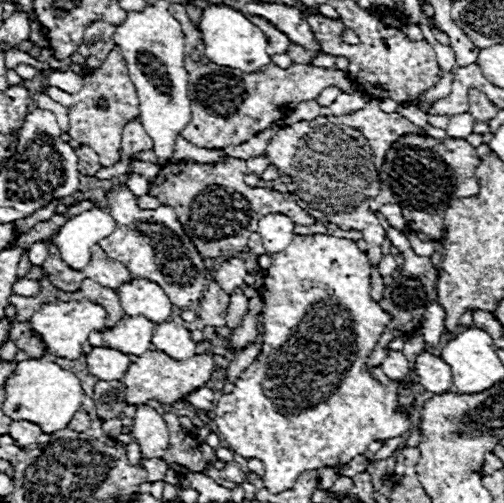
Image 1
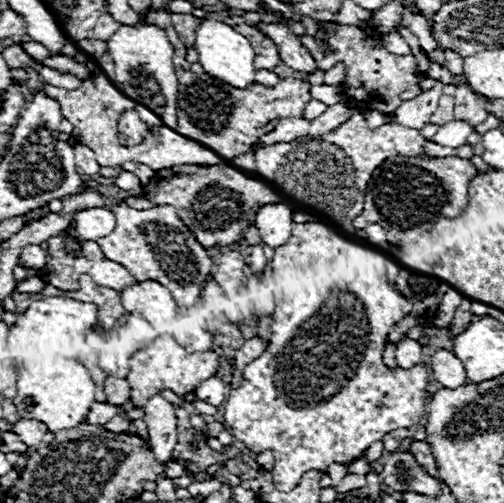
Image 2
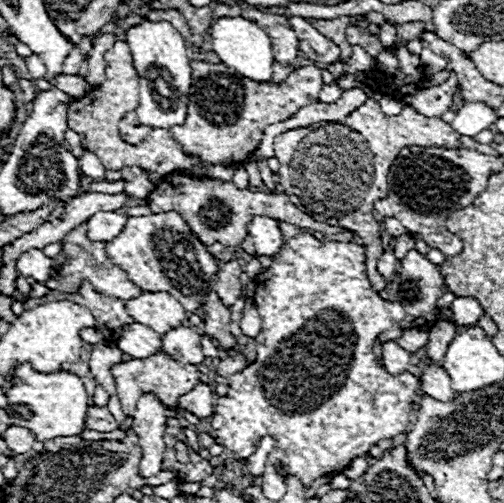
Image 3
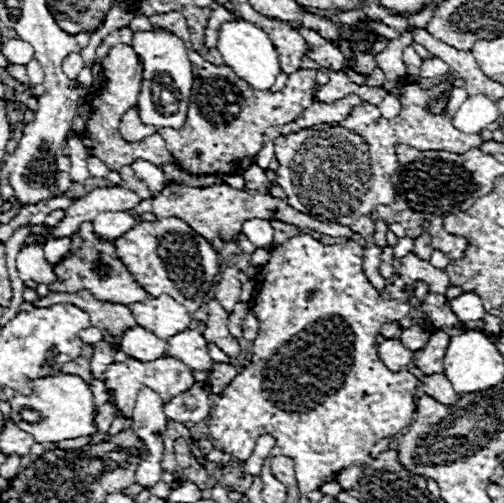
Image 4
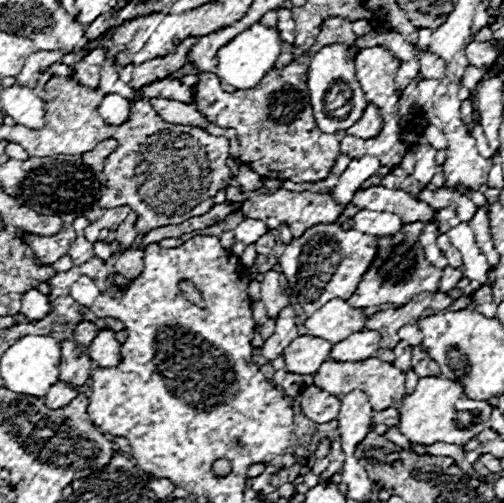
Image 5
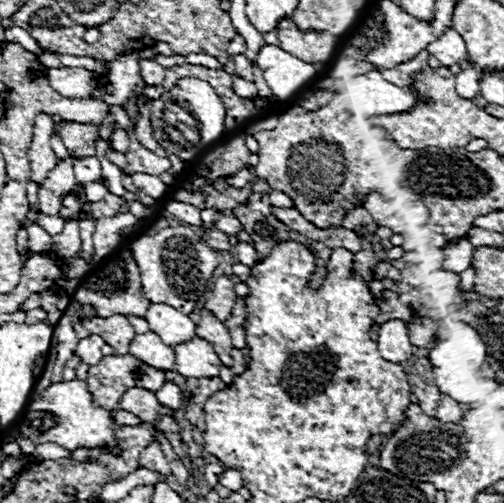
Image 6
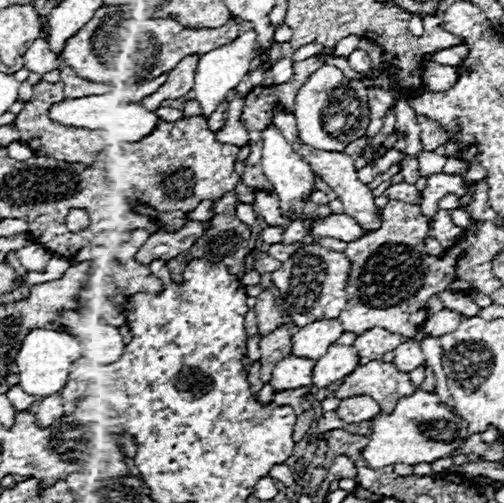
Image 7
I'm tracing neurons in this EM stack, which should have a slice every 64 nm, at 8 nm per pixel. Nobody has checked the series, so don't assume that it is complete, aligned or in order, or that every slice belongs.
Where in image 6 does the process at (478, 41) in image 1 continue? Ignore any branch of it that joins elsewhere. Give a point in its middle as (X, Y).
(377, 31)

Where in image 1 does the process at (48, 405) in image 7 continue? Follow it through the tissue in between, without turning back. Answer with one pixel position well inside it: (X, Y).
(433, 373)

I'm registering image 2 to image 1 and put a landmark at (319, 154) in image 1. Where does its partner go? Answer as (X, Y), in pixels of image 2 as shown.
(301, 172)

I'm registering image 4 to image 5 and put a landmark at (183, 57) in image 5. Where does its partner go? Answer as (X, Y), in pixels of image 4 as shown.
(320, 57)

